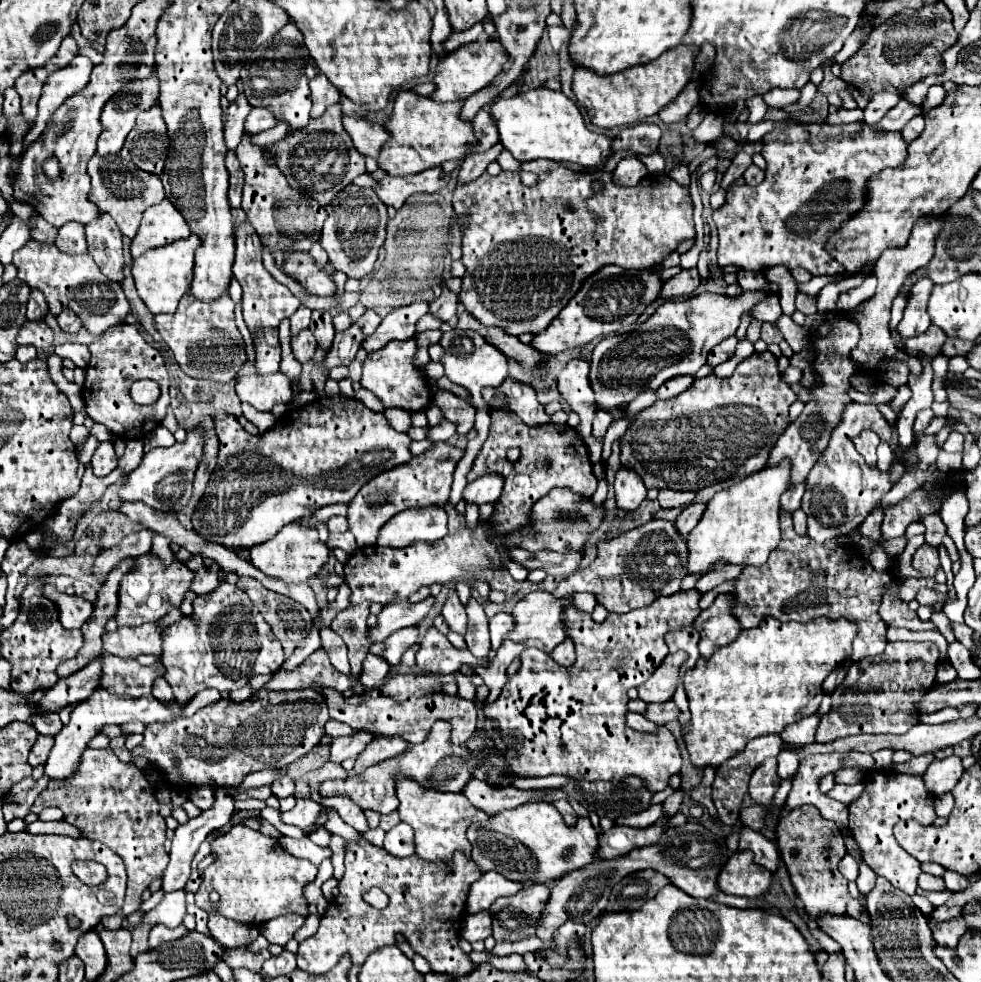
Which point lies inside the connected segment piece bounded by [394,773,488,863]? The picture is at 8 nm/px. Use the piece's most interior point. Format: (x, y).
(439, 820)

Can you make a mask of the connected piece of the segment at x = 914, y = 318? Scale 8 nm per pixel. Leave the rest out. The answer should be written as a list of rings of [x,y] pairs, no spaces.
[[[922,277],[914,285],[914,297],[910,297],[910,301],[904,309],[904,317],[898,325],[898,335],[902,339],[900,345],[904,345],[904,341],[910,337],[926,333],[926,329],[930,327],[930,315],[926,311],[926,303],[928,303],[932,287],[934,285],[930,285],[930,281],[926,281],[926,277]]]

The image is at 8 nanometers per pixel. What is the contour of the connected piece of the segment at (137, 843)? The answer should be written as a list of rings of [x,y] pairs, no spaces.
[[[88,749],[74,775],[76,777],[70,777],[66,785],[54,785],[54,781],[50,781],[36,797],[34,805],[62,809],[64,820],[78,827],[84,839],[100,841],[120,855],[128,873],[126,901],[122,909],[138,909],[142,891],[154,879],[162,877],[168,865],[168,853],[164,851],[166,823],[164,817],[158,815],[160,805],[156,801],[156,787],[146,779],[142,769],[132,763],[122,763],[112,749]]]

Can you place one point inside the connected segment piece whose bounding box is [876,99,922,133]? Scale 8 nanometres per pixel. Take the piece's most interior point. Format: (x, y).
(897, 117)

